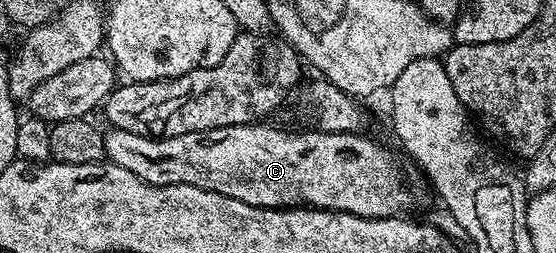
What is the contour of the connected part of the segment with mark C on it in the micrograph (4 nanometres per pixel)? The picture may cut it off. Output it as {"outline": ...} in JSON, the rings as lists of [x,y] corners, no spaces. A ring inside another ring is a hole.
{"outline":[[[256,123],[251,125],[235,125],[234,127],[222,127],[221,129],[207,129],[201,133],[187,133],[177,137],[150,137],[148,135],[134,135],[134,131],[122,131],[121,129],[109,128],[104,133],[104,152],[107,160],[114,162],[118,167],[126,167],[126,171],[134,171],[138,179],[142,179],[147,185],[193,185],[202,187],[206,191],[218,191],[218,195],[226,195],[230,199],[242,199],[242,203],[257,205],[263,209],[279,209],[281,207],[311,207],[314,209],[331,209],[337,213],[349,213],[359,217],[370,219],[382,219],[383,217],[399,217],[405,211],[404,208],[412,209],[424,201],[424,196],[429,195],[430,189],[425,178],[415,164],[408,163],[403,169],[396,162],[396,157],[388,149],[364,137],[359,133],[322,133],[319,131],[306,131],[308,133],[283,133],[275,129],[269,123]]]}

